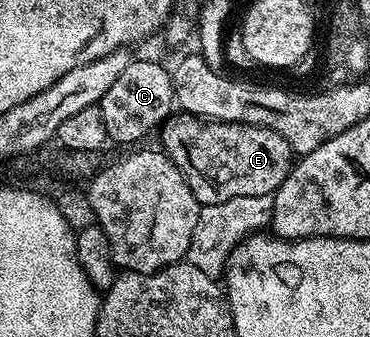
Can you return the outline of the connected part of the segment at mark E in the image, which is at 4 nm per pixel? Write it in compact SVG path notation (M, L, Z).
M176 113L161 127L161 149L185 176L200 206L225 204L237 196L274 195L293 165L290 144L277 132L244 122L213 122Z

